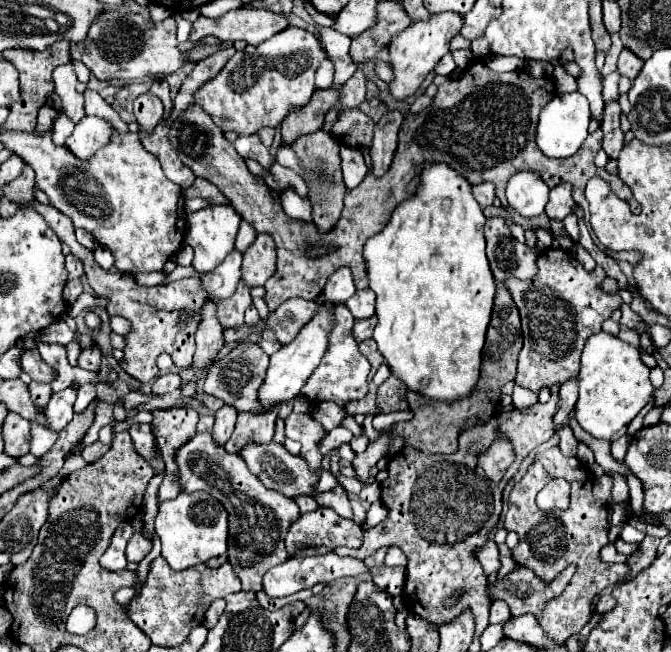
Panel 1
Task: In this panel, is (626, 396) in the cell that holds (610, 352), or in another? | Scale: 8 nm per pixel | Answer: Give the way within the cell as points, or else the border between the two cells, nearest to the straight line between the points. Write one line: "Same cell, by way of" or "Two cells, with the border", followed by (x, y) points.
Same cell, by way of (615, 374)

